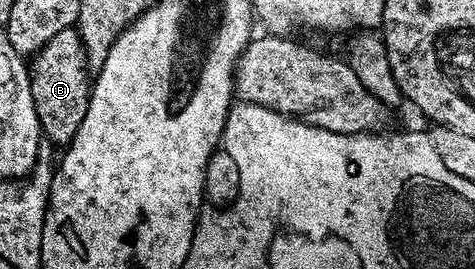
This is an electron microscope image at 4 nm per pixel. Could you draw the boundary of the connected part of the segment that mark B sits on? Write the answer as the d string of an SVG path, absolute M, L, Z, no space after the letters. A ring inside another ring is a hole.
M72 28L57 32L53 40L39 49L30 59L31 91L33 104L37 108L37 120L42 137L47 138L58 148L70 146L81 120L85 120L87 105L91 99L92 79L89 77L87 53L78 29ZM88 74L88 78L87 78Z

